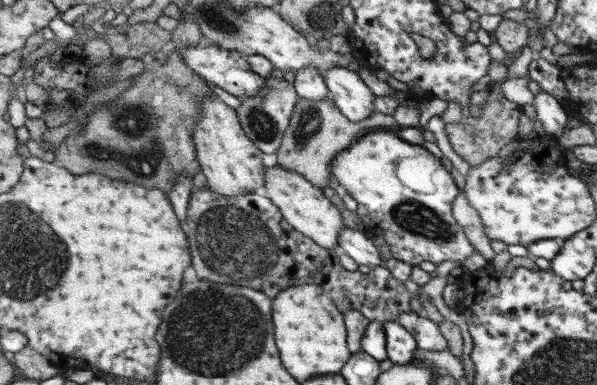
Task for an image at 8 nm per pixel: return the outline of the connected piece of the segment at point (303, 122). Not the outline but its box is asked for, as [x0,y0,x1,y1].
[272,97,398,186]

